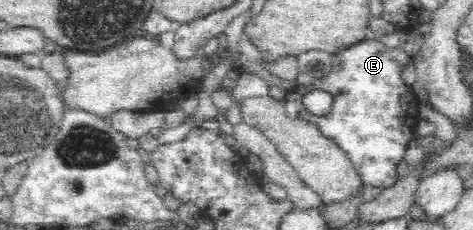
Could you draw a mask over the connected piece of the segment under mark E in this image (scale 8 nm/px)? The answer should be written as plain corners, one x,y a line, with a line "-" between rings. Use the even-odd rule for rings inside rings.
370,35
364,41
360,41
358,45
332,55
331,59
333,61
332,72
322,77
321,80
314,81
313,85
315,89
330,93
332,96
331,108
322,115
310,113
304,107
302,98
304,94
310,93
312,88
304,89
300,85
294,90
288,91
285,99
281,101
286,117
292,121
299,119
300,121
313,123
323,137
333,141
346,154
365,186
372,185
372,187
388,189
399,179
396,167
404,159
408,143
414,139
416,125
419,118
421,118
421,103
418,96
412,89
413,87
406,85
404,79
402,79
402,71
408,65
413,66
414,58
407,52
405,53
399,46
387,47
382,42
372,39

